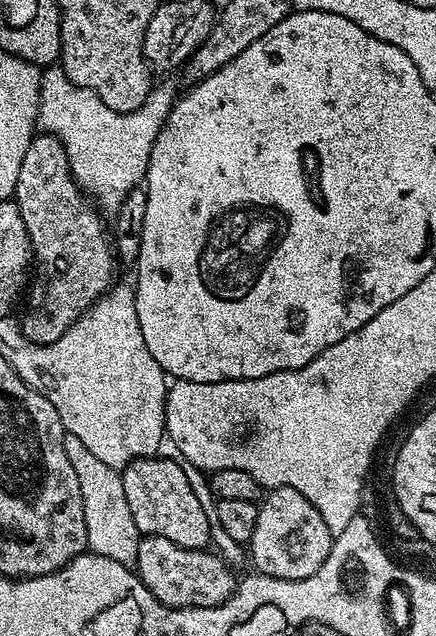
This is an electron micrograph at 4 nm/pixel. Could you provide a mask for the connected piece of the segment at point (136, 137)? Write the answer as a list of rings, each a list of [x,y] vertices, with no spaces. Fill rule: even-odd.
[[[59,64],[47,66],[40,74],[40,116],[38,125],[45,133],[52,133],[66,147],[66,155],[70,163],[70,171],[87,196],[94,199],[105,214],[115,214],[122,207],[122,199],[130,195],[130,191],[141,188],[142,182],[148,175],[150,151],[154,147],[154,139],[158,139],[158,131],[166,123],[169,111],[176,104],[178,90],[172,79],[164,79],[150,91],[146,103],[138,111],[123,113],[114,111],[94,95],[92,89],[78,87]]]

